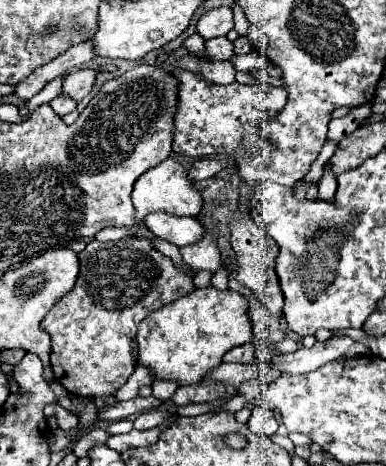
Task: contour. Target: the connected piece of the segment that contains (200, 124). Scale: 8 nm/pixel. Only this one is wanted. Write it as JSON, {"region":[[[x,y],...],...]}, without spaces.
{"region":[[[174,70],[180,80],[178,114],[174,118],[176,132],[172,150],[190,158],[206,158],[212,154],[230,154],[236,150],[258,152],[262,148],[262,136],[258,136],[258,124],[268,116],[276,116],[284,106],[288,92],[282,86],[272,84],[245,85],[234,82],[217,85],[202,80],[188,70]]]}

